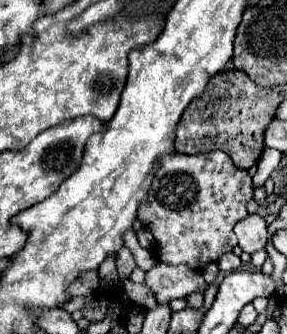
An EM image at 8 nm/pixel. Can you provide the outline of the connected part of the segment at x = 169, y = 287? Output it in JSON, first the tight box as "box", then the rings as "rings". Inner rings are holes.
{"box":[145,261,207,303],"rings":[[[157,261],[155,267],[147,271],[145,285],[151,287],[157,301],[161,303],[171,301],[175,297],[187,297],[197,289],[205,291],[207,287],[199,271],[193,271],[187,265],[169,265],[163,261]]]}

